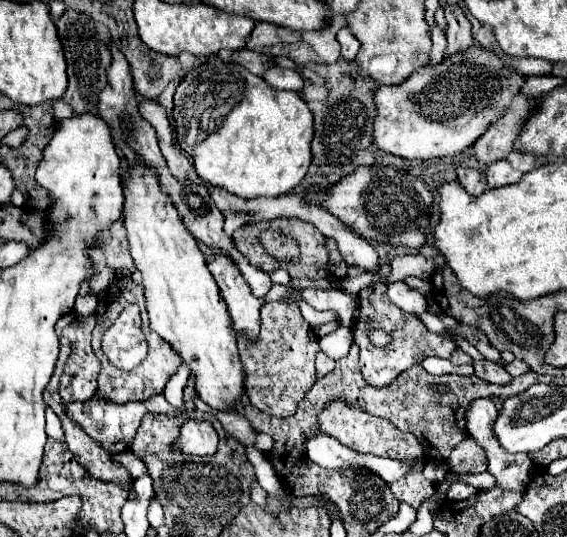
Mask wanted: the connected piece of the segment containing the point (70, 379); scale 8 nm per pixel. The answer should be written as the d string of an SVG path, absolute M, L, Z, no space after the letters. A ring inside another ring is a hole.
M69 312L65 314L59 322L57 322L57 334L65 336L71 340L71 356L65 364L65 372L61 376L59 382L59 394L65 402L75 402L75 400L91 400L97 392L97 376L101 370L101 362L95 356L93 348L91 348L91 332L95 328L95 316L81 316L77 312Z

